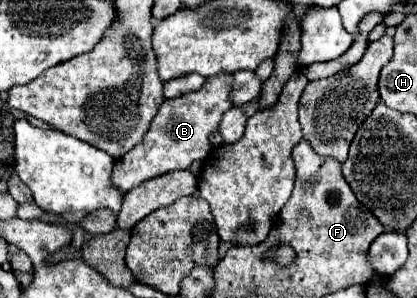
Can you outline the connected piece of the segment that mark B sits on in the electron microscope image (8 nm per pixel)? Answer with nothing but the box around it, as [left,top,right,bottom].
[114,73,232,193]

